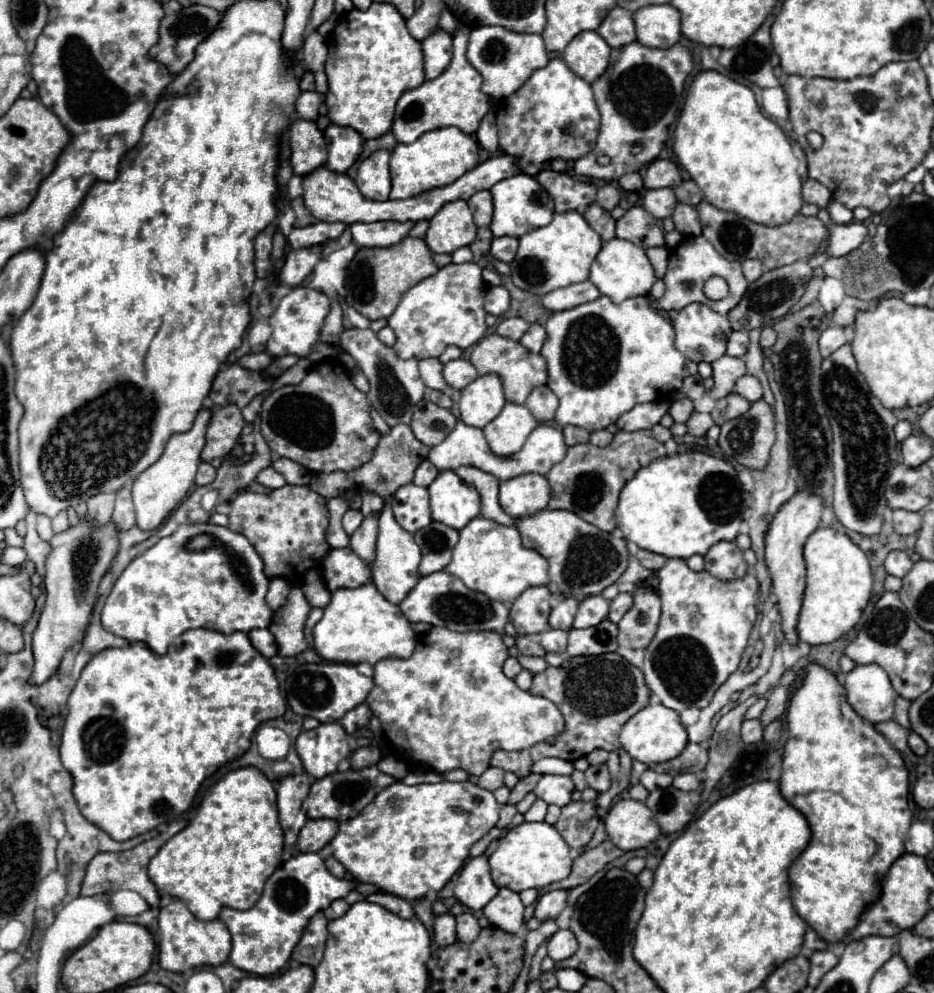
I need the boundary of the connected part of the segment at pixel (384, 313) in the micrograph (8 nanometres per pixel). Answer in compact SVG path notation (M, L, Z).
M405 236L393 248L359 248L347 270L347 288L353 294L353 308L369 320L389 318L401 296L417 282L433 276L437 270L433 252L421 238Z

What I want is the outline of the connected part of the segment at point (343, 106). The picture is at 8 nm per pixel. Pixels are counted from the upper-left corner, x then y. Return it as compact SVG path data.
M373 2L367 10L341 16L325 62L329 92L325 98L331 124L355 128L365 140L379 138L391 128L395 104L405 90L425 82L421 44L407 32L405 18L391 4Z

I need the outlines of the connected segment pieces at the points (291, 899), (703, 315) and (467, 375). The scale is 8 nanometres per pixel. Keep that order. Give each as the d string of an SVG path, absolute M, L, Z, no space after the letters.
M317 852L297 854L289 858L269 876L263 894L253 908L243 912L233 908L221 910L219 920L225 922L233 938L229 962L257 976L271 976L279 972L287 964L311 916L319 910L325 910L333 900L345 898L351 890L355 890L355 886L355 880L335 878L333 874L329 874L323 858Z
M705 304L685 306L673 320L673 328L675 328L675 348L693 362L715 362L719 356L725 354L729 334L733 332L727 316L711 310Z
M457 358L457 360L451 360L443 366L443 380L451 386L451 388L457 388L457 390L463 390L467 384L471 384L479 374L475 372L473 364L469 360L463 360L463 358Z

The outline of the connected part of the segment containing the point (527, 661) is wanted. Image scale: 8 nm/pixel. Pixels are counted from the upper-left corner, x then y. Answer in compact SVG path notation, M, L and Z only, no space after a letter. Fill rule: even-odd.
M517 656L519 664L529 670L531 674L537 674L537 672L543 672L543 668L547 668L547 662L545 658L539 658L539 656Z

